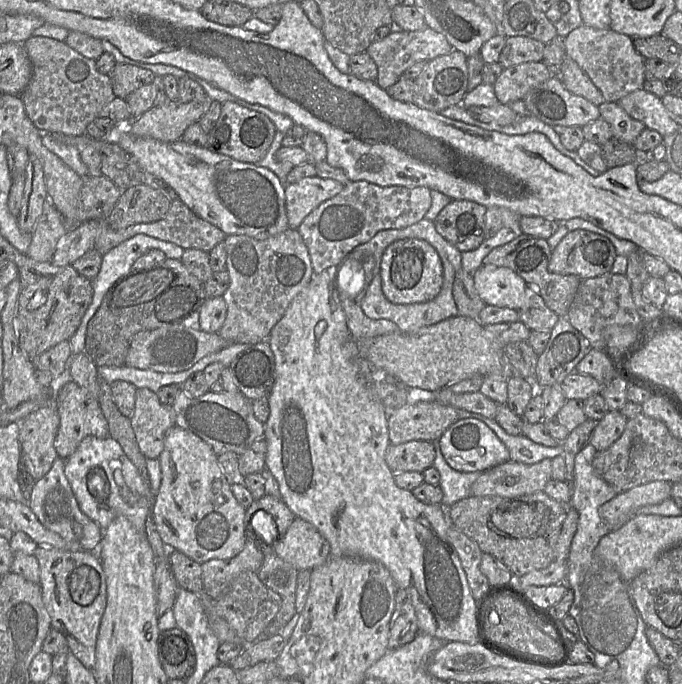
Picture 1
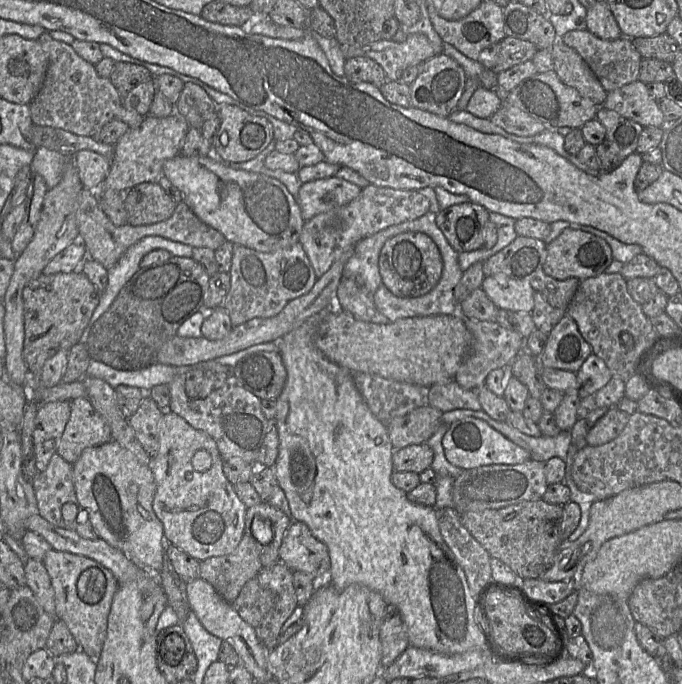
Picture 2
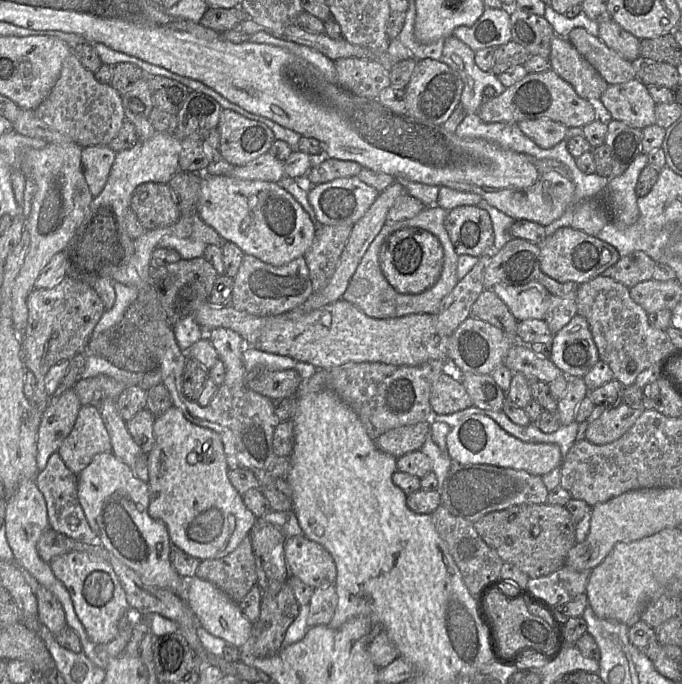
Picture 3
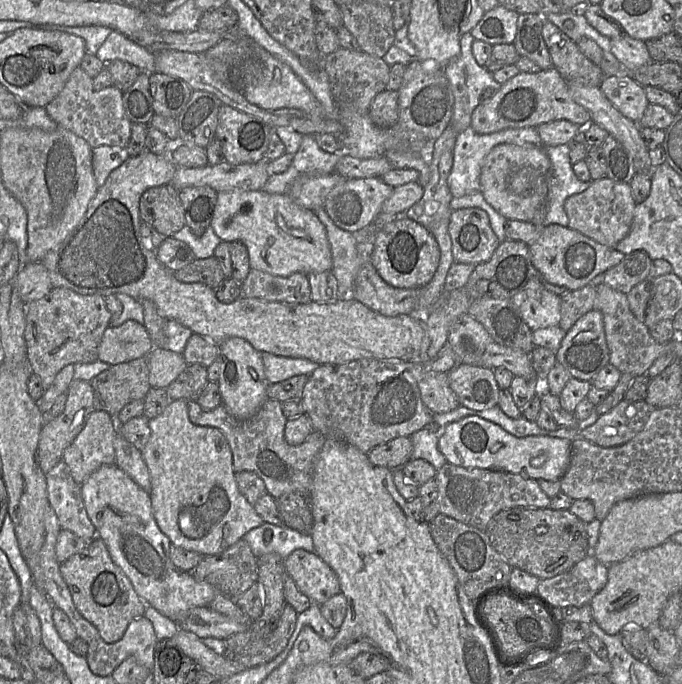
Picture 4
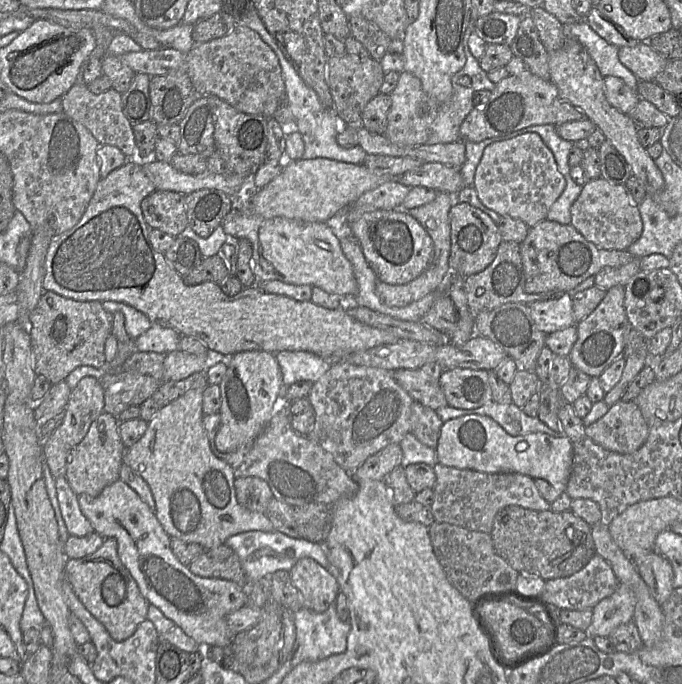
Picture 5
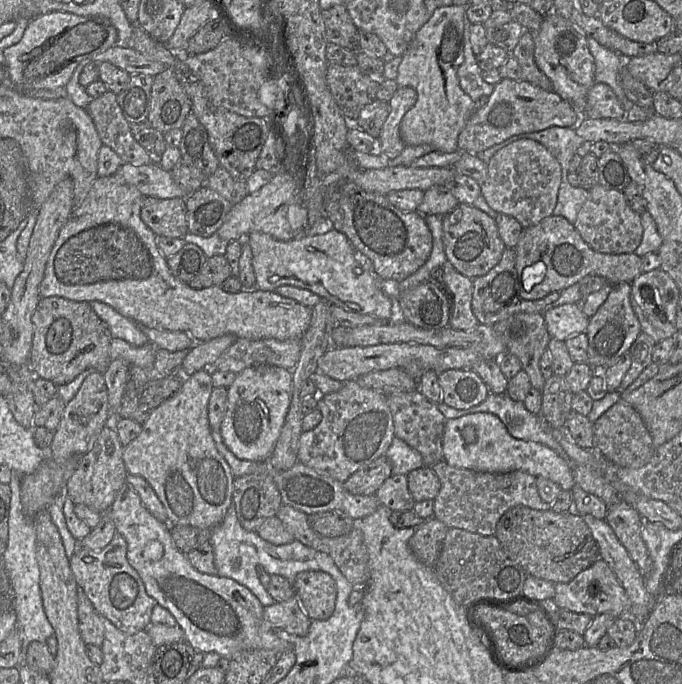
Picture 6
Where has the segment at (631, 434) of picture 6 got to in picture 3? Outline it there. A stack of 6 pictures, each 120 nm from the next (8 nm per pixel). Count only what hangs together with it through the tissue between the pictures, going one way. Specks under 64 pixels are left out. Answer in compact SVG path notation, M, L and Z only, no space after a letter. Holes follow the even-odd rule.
M621 401L588 425L585 439L596 445L611 443L622 437L645 410L642 402L627 405Z

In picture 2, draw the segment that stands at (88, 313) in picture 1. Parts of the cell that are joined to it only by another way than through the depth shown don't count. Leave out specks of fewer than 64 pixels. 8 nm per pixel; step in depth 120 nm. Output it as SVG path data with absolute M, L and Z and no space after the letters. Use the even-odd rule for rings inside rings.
M146 236L129 247L119 261L108 270L107 287L101 293L99 303L95 308L87 327L83 331L79 343L86 344L94 324L101 315L107 311L122 287L139 270L142 258L147 253L156 249L165 249L173 256L178 257L189 258L193 253L193 247L160 236Z

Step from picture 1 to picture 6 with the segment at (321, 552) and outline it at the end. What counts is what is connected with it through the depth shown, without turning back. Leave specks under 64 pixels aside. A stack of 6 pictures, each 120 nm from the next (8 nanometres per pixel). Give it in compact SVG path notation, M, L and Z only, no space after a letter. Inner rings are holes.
M304 571L294 581L295 595L311 620L329 619L335 610L336 581L326 572Z

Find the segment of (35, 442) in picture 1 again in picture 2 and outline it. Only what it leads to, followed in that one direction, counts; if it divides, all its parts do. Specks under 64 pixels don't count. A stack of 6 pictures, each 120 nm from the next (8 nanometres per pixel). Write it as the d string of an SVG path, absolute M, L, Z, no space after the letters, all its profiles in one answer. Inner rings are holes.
M51 401L40 404L33 431L36 467L39 472L46 470L50 459L57 453L70 414L70 401Z

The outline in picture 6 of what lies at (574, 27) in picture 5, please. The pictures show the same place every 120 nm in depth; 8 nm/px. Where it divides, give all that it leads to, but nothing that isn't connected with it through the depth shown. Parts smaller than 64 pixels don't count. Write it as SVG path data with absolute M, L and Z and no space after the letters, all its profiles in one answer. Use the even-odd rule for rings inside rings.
M591 37L587 38L587 44L595 61L595 83L604 83L613 90L626 115L634 104L626 97L620 83L620 70L625 59L615 50L600 45Z

